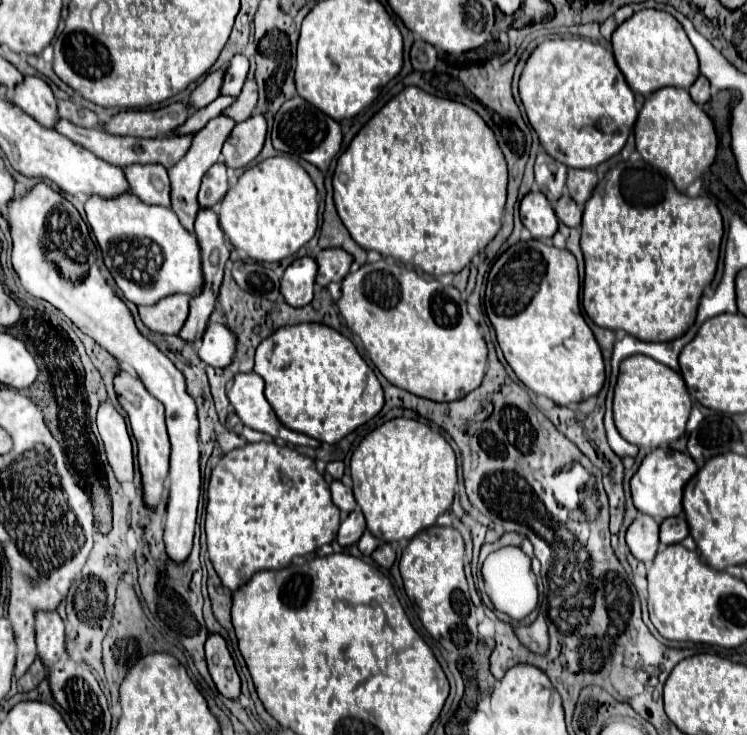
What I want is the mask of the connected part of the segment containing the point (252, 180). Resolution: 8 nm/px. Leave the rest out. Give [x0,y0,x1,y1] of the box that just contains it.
[216,156,318,262]

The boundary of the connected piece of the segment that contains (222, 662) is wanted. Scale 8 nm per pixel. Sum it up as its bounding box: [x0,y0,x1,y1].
[206,634,240,700]

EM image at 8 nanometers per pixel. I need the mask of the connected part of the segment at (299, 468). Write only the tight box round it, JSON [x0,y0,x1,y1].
[206,442,340,590]

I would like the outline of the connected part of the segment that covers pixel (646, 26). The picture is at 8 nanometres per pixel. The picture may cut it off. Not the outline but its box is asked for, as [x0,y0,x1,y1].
[612,10,700,96]

